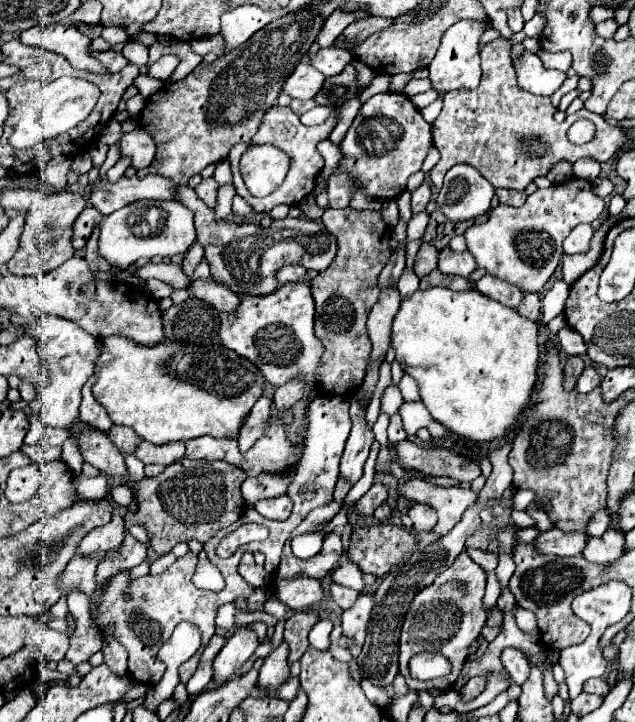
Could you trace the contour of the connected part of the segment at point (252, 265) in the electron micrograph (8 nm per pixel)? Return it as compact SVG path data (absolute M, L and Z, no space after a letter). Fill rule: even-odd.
M190 186L180 190L180 202L194 212L198 242L206 250L206 260L212 268L212 276L230 286L238 296L242 294L270 294L276 288L274 272L284 264L302 264L308 270L322 272L326 270L336 252L338 242L336 236L328 234L320 222L306 218L284 218L274 220L268 228L262 228L252 222L232 224L232 222L216 222L212 218L210 208L196 196Z

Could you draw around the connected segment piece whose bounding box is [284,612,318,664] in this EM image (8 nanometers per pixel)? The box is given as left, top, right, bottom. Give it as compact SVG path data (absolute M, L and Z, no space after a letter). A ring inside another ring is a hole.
M296 612L292 614L292 618L286 620L286 644L288 644L288 664L296 662L304 650L306 650L306 638L310 628L318 622L318 616L312 612Z

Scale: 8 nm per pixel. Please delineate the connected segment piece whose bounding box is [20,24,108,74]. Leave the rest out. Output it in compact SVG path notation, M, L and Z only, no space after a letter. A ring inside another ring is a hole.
M72 24L34 26L32 30L24 30L20 34L20 40L24 44L62 54L76 70L86 70L90 74L108 74L108 68L90 54L90 38L80 34Z

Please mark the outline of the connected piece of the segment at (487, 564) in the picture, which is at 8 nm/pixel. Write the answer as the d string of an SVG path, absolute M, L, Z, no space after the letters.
M468 548L468 556L484 570L484 572L492 572L498 564L498 556L496 554L478 554L474 552L474 548Z

